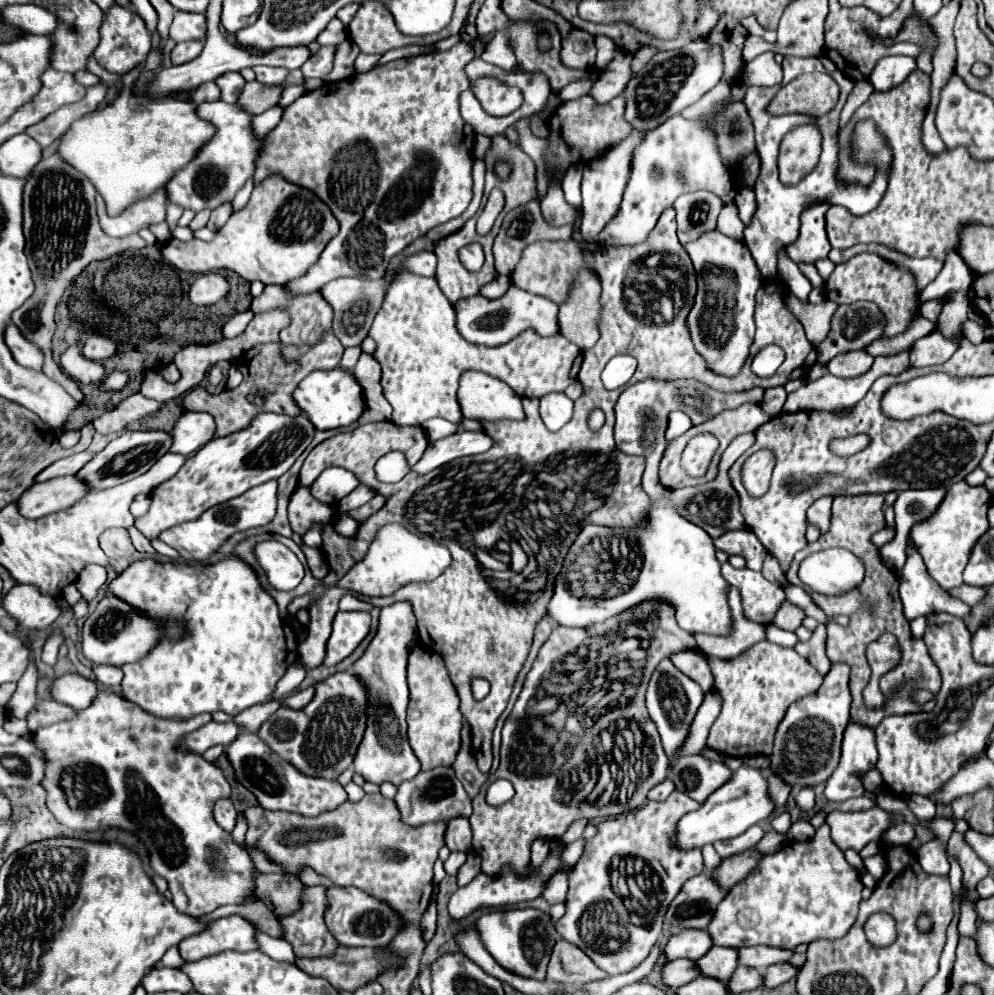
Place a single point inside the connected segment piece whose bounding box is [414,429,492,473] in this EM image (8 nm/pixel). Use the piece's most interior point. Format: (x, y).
(464, 443)

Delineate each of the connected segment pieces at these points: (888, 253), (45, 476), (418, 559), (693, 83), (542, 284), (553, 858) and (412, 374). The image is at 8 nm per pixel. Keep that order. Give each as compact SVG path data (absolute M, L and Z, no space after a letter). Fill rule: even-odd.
M860 243L860 245L854 245L854 247L844 249L844 251L840 251L840 253L842 253L842 259L850 259L850 257L862 253L862 251L878 253L878 255L882 255L882 257L888 259L888 261L894 261L894 263L900 263L900 265L908 267L908 269L914 273L916 283L918 283L920 289L924 289L930 281L934 281L934 277L942 271L940 259L916 259L916 257L908 257L908 255L898 253L898 251L892 251L890 247L884 247L884 245L880 245L880 243L868 243L868 245Z
M82 451L82 453L76 453L76 455L70 455L70 457L64 457L64 459L58 459L54 461L52 465L48 465L44 471L40 471L36 475L36 481L48 481L48 479L54 479L54 477L62 477L62 475L76 475L90 459L92 459L94 453L88 453L88 451Z
M388 523L378 529L374 541L370 543L370 549L366 557L356 563L342 579L336 582L334 587L342 587L344 591L354 591L360 595L392 595L402 585L408 585L412 581L432 581L436 579L448 565L450 565L450 551L436 543L432 537L420 537L416 533L410 533L400 523Z
M690 43L682 49L662 51L656 53L648 65L642 69L642 73L634 75L626 89L626 113L624 119L636 129L636 131L652 131L672 115L680 113L682 109L696 103L704 93L708 93L722 77L722 55L720 47L708 45L708 43Z
M540 241L540 243L528 245L522 251L522 259L520 259L518 269L512 273L512 281L514 281L514 285L522 287L524 291L528 291L532 295L540 295L554 303L562 303L570 291L576 269L584 269L582 251L580 251L578 243L574 243L574 241L570 241L570 243Z
M562 845L556 849L554 855L548 855L548 859L544 861L544 865L540 867L542 875L538 875L538 879L536 879L536 875L532 875L532 871L530 871L530 875L528 875L526 879L516 879L516 875L510 873L510 871L504 871L504 875L498 875L498 877L490 877L490 875L486 875L486 873L478 873L478 875L472 879L472 883L468 883L466 887L458 889L458 891L450 897L450 901L448 901L448 913L450 913L450 917L452 917L454 921L460 921L460 919L472 915L476 909L516 905L516 903L520 903L520 901L528 901L528 899L540 897L540 893L542 893L546 881L558 871L560 853L562 853Z
M402 269L386 289L384 303L370 327L370 337L376 341L374 359L382 367L382 387L388 403L394 409L390 417L394 425L422 425L424 421L434 417L460 423L462 411L456 401L456 391L458 391L460 375L468 369L476 369L492 377L500 377L520 397L540 399L552 391L564 391L568 385L572 385L582 365L582 353L574 343L570 343L562 335L542 337L542 335L536 335L532 329L522 331L520 335L516 335L516 339L512 339L502 347L470 345L460 337L456 329L456 311L452 303L444 299L444 293L440 291L436 279L428 279L406 269Z

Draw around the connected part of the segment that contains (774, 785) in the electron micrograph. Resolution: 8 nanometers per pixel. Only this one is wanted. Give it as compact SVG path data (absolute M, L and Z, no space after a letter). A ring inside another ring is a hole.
M775 774L768 777L768 787L770 791L770 798L774 801L776 808L785 805L792 787Z

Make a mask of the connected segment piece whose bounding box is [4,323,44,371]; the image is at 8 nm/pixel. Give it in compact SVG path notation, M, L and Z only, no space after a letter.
M8 323L6 331L4 331L4 343L10 349L16 363L20 363L28 369L36 369L36 371L42 369L42 361L44 361L42 351L28 339L24 339L24 335L18 331L18 327L14 323Z

